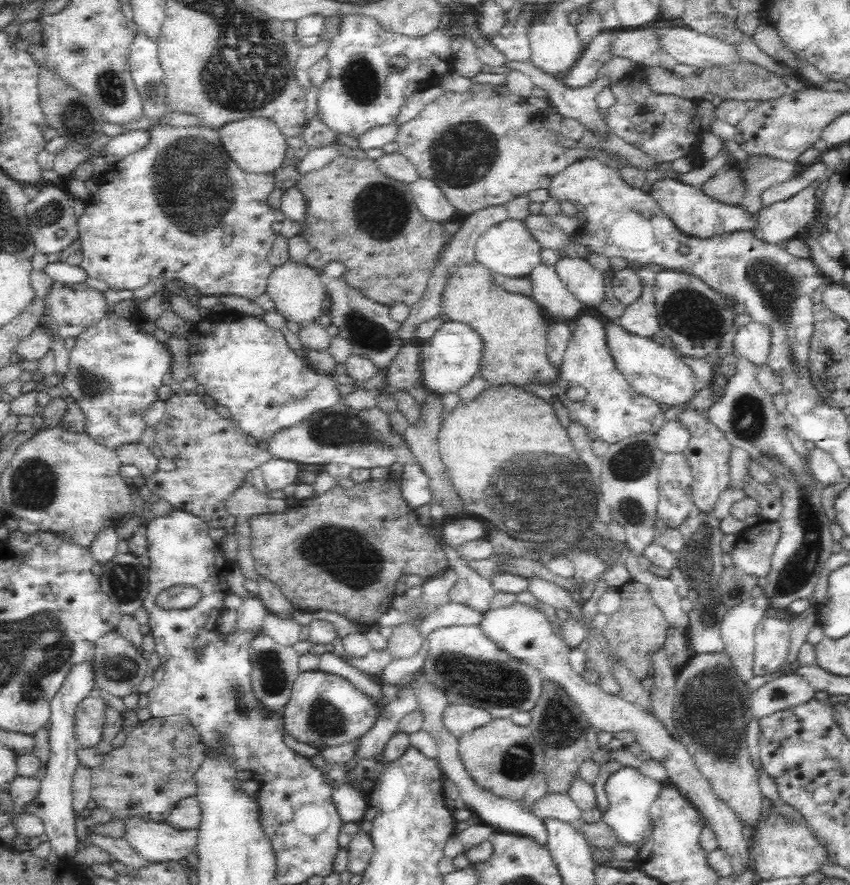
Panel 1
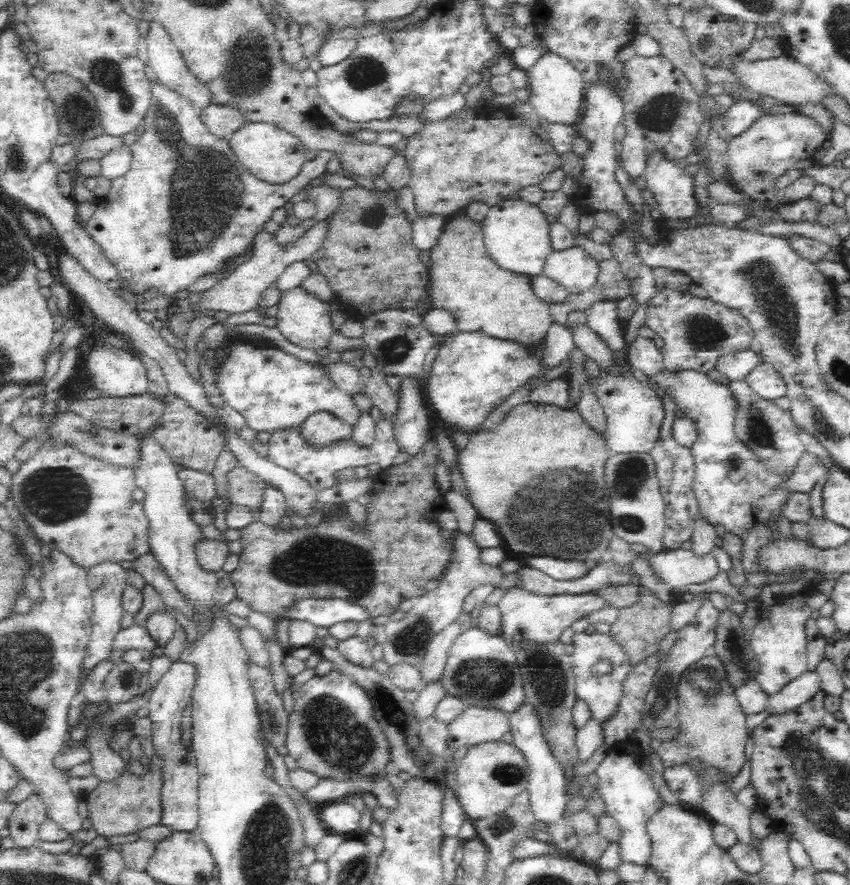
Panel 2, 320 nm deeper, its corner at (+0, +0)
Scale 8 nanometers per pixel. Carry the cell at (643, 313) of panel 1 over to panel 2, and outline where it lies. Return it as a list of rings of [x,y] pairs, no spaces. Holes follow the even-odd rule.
[[[650,337],[634,338],[628,344],[627,358],[636,371],[642,371],[647,377],[658,370],[665,369],[662,352],[656,348],[653,338]]]

